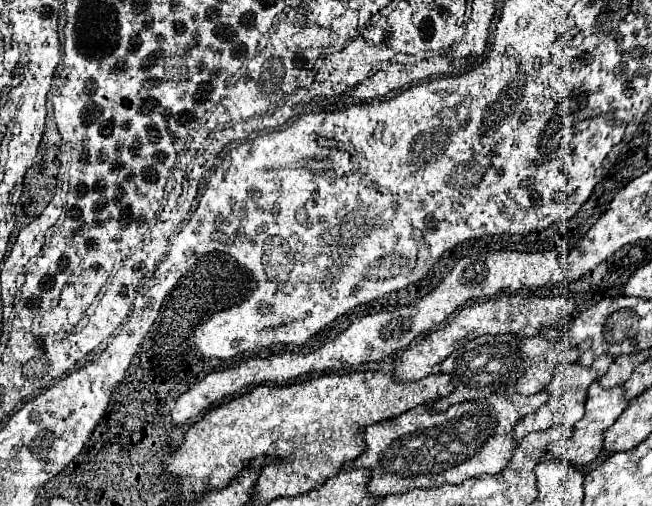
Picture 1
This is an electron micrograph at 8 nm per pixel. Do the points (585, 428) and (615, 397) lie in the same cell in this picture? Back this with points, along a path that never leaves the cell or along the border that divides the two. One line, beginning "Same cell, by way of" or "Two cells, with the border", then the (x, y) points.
Same cell, by way of (583, 425)

